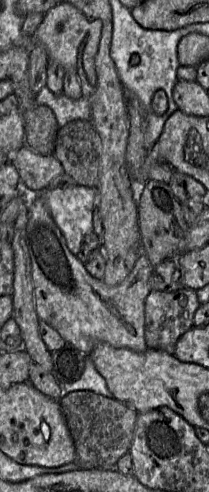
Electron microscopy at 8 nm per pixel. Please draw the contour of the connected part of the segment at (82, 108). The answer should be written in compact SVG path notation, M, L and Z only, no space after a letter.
M45 86L37 94L36 102L39 105L49 107L53 111L59 128L77 119L92 121L91 105L84 96L79 99L71 99L64 93L54 94Z

